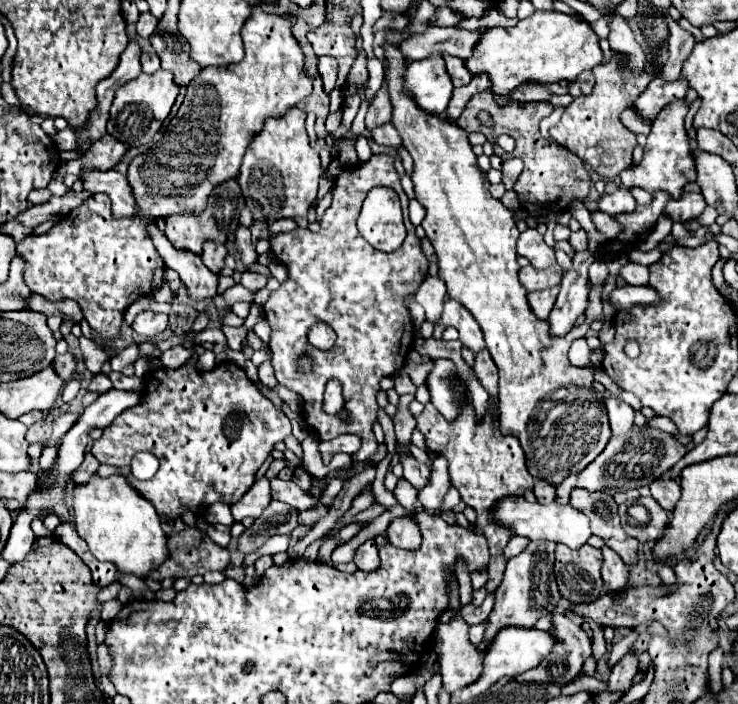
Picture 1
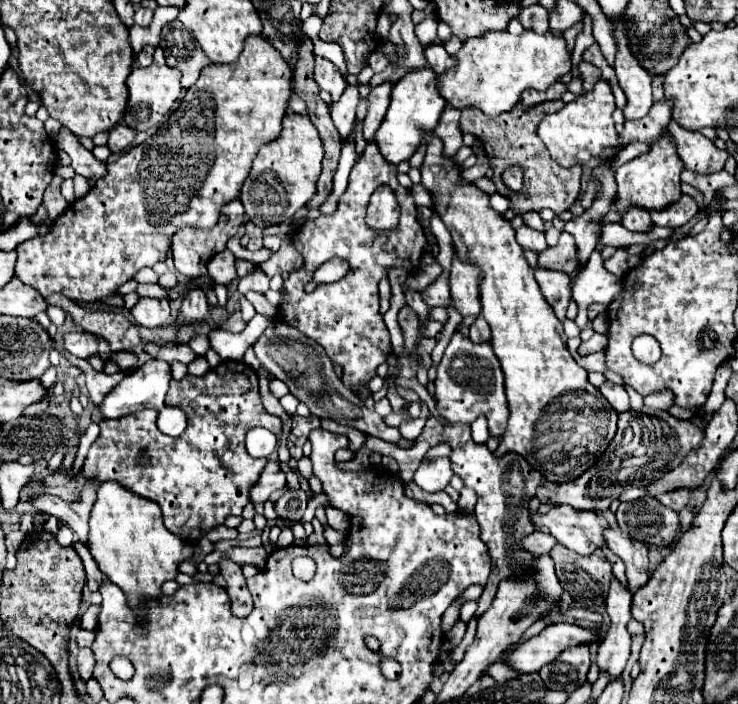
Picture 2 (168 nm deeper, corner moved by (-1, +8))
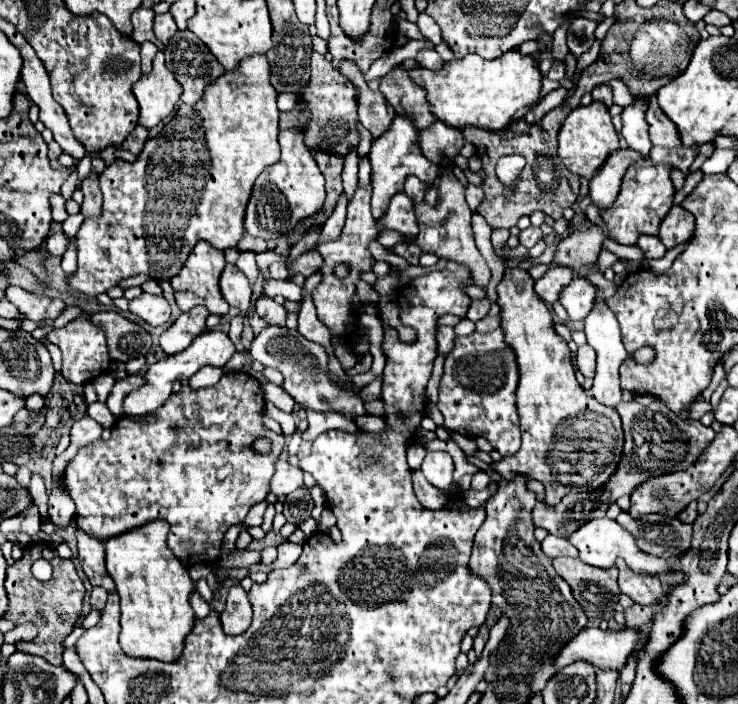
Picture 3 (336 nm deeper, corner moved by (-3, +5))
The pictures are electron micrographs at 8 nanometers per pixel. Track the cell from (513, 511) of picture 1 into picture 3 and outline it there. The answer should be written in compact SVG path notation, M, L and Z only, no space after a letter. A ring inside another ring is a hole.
M601 517L601 519L591 519L587 521L583 527L579 527L575 533L571 533L567 537L567 541L571 545L575 545L579 549L579 559L583 563L589 563L593 567L611 567L615 565L617 557L623 557L627 561L627 565L635 571L635 573L649 573L649 575L657 575L657 573L667 573L673 571L673 567L659 557L651 557L643 551L639 551L639 547L635 545L635 539L631 537L631 533L627 533L617 521L609 519L609 517Z

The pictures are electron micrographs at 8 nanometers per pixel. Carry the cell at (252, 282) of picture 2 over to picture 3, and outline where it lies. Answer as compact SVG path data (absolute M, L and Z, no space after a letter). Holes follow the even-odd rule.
M259 295L255 299L255 311L267 321L267 323L273 323L273 325L285 325L285 315L287 311L271 297L267 295Z

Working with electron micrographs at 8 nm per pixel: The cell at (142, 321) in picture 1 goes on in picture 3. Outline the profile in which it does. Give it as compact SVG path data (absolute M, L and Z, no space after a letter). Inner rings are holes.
M143 293L141 297L133 299L129 303L129 311L133 315L141 317L143 321L147 321L153 327L165 325L169 315L171 315L171 307L169 307L167 299L165 297L157 297L157 295L149 295L149 293Z

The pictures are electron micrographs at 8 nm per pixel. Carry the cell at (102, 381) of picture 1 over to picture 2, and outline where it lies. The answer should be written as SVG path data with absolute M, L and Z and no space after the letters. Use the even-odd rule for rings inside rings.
M52 339L52 349L63 354L72 363L72 365L85 372L91 402L93 402L93 404L97 404L97 406L103 402L105 394L109 394L109 390L113 390L113 386L117 386L117 382L121 382L121 380L125 378L125 374L123 374L123 372L111 374L111 376L107 376L105 372L95 372L95 370L91 368L91 364L89 364L89 362L70 354L64 347L58 345L54 339Z

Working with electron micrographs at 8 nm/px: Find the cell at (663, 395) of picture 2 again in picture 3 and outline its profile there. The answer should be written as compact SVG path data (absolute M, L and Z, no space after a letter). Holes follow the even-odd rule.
M701 400L695 401L691 407L689 412L689 419L699 421L700 418L706 413L712 411L713 408L709 402L704 402Z

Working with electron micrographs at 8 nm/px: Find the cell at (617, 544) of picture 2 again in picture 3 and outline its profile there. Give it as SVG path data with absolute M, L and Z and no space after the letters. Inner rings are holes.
M617 559L619 567L619 589L629 595L635 603L641 605L655 605L661 601L665 595L661 581L657 575L645 575L645 573L635 573L627 567L623 559Z

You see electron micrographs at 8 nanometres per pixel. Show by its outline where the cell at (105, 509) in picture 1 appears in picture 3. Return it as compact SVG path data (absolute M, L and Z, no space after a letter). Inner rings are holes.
M155 519L105 541L105 567L121 597L119 643L131 657L175 661L183 651L183 639L193 629L195 613L189 605L193 581L187 567L167 545L169 525Z

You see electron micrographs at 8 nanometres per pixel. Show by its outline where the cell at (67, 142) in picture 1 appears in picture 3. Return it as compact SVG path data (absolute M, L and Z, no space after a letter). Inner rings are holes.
M86 153L84 158L78 163L77 165L77 171L78 171L78 178L76 181L76 189L80 189L82 182L86 179L88 176L91 167L92 167L92 161L95 156L99 154L97 153Z

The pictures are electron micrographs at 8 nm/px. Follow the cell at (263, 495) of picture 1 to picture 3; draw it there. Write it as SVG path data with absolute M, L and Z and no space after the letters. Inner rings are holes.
M277 461L275 475L271 479L271 493L277 497L289 495L299 487L303 487L303 471L299 467L289 465L287 461Z

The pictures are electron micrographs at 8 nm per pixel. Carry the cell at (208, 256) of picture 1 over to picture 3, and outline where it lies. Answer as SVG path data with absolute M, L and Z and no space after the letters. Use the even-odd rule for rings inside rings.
M227 263L221 273L219 285L221 285L221 295L229 305L237 307L241 313L249 311L251 285L249 285L247 277L243 275L243 271L239 271L235 265Z

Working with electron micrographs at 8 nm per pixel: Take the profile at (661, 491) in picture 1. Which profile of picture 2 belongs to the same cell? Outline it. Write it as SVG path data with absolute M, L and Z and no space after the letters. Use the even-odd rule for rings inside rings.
M673 490L673 492L665 492L663 496L657 498L663 506L669 506L671 510L679 512L681 508L687 506L689 502L689 490Z

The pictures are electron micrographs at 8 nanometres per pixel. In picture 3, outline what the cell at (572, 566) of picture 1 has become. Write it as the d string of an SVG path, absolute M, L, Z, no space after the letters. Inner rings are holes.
M575 557L553 559L555 571L569 583L583 611L613 613L619 603L617 567L595 569Z

